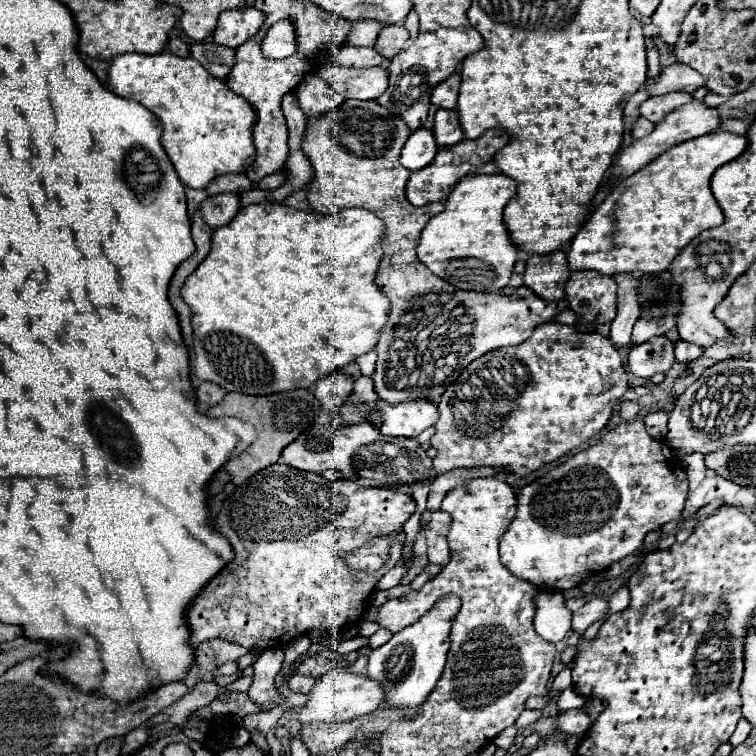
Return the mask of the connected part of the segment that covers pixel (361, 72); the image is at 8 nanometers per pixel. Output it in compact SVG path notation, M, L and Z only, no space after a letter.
M331 63L319 69L319 75L343 99L361 99L361 101L377 99L387 89L389 83L385 67L353 69L353 67L341 67L339 63Z

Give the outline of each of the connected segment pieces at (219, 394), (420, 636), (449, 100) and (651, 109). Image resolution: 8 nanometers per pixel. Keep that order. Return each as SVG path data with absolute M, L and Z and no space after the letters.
M205 381L197 387L197 399L199 399L199 403L205 403L205 405L217 405L225 397L225 393L227 391L223 387L217 387L217 385L205 383Z
M457 595L441 597L417 623L395 633L385 645L369 655L367 673L383 685L391 709L403 709L409 717L417 715L421 703L427 699L429 691L433 691L443 673L449 651L449 631L459 609L461 599L457 599Z
M453 73L447 81L437 85L431 95L431 103L435 103L441 109L455 109L457 107L457 95L459 95L461 75Z
M667 93L667 95L661 95L661 97L651 97L647 99L645 103L641 103L639 111L645 119L653 121L653 123L659 123L667 113L671 113L673 109L689 103L693 97L689 93Z

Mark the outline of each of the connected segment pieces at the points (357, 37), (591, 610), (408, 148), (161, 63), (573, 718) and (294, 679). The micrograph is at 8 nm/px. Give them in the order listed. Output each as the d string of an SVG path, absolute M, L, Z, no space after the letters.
M353 21L353 29L349 33L347 45L373 47L381 27L383 27L383 23L379 23L379 21Z
M591 597L585 603L585 607L581 607L581 611L573 613L573 631L583 635L589 625L593 625L595 621L603 621L607 613L609 613L609 601L599 599L599 597Z
M425 127L413 131L407 139L407 143L401 149L401 165L409 171L419 171L427 167L433 157L437 155L437 143L433 139L433 133Z
M169 51L157 55L125 53L113 59L107 85L113 93L137 101L163 123L163 149L179 179L191 189L205 189L209 181L225 173L245 173L255 147L251 129L253 107L233 93L225 81L207 73L193 57L181 59Z
M571 709L557 715L555 723L569 735L583 735L591 727L591 719L585 709Z
M299 673L291 675L291 679L289 679L289 687L291 687L293 693L309 693L315 683L317 683L317 679L305 677L305 675L299 675Z

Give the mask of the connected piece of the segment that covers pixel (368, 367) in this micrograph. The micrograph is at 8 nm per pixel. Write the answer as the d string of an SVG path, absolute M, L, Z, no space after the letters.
M375 349L369 351L369 353L365 353L365 355L361 355L361 357L357 359L357 363L359 363L359 367L361 367L361 373L367 375L367 377L373 377L375 361L377 361L377 351L375 351Z

